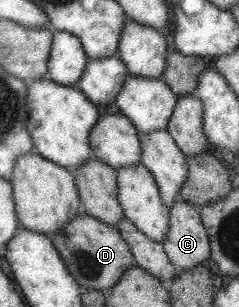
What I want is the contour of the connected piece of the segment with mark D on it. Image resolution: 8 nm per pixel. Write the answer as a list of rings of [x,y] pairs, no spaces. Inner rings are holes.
[[[83,211],[67,221],[65,227],[55,231],[50,239],[66,264],[67,271],[82,290],[110,289],[127,270],[135,267],[134,256],[119,231]]]

